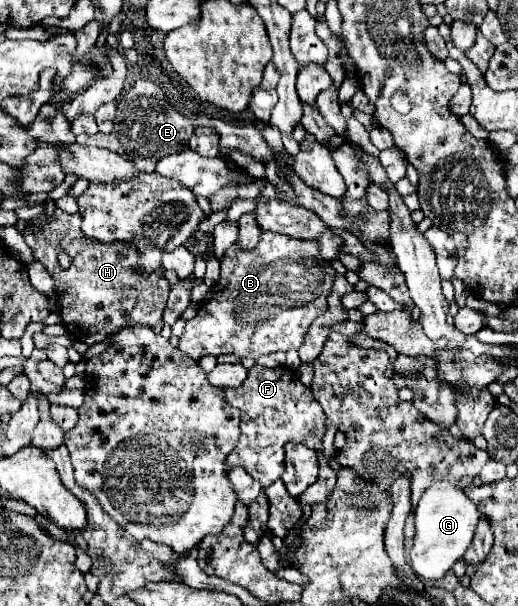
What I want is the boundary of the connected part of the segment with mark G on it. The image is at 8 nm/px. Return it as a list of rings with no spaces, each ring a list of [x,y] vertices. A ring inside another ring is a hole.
[[[446,481],[432,483],[420,497],[416,507],[416,533],[410,547],[410,565],[414,573],[426,581],[442,579],[456,561],[468,551],[480,513],[466,493]]]

